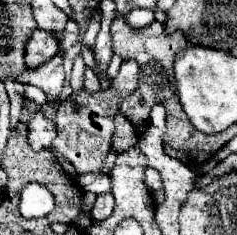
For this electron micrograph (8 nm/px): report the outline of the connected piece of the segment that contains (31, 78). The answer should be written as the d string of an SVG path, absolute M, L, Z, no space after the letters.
M55 54L49 62L37 66L37 68L27 68L25 74L21 74L19 82L39 86L47 94L47 100L53 102L59 96L63 82L65 82L65 70L63 70L61 56Z

